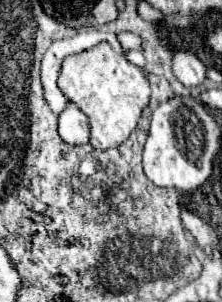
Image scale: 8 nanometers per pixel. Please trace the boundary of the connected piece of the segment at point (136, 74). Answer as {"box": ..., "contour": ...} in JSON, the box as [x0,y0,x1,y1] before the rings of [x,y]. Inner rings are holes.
{"box":[58,42,150,150],"contour":[[[100,42],[80,54],[66,56],[58,86],[66,98],[90,118],[90,144],[98,150],[120,146],[136,128],[140,114],[150,100],[150,84],[146,74],[138,66],[130,64],[124,54],[114,52],[108,42]]]}

